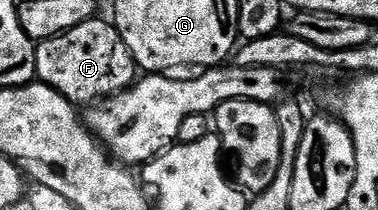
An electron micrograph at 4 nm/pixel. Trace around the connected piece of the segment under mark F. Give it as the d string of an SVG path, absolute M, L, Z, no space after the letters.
M93 19L86 23L78 23L78 27L54 39L41 41L36 47L36 75L39 84L50 86L77 107L88 107L101 99L115 97L117 93L132 88L138 77L137 63L130 55L126 43L122 43L122 35L118 35L115 24L108 19L100 20Z

